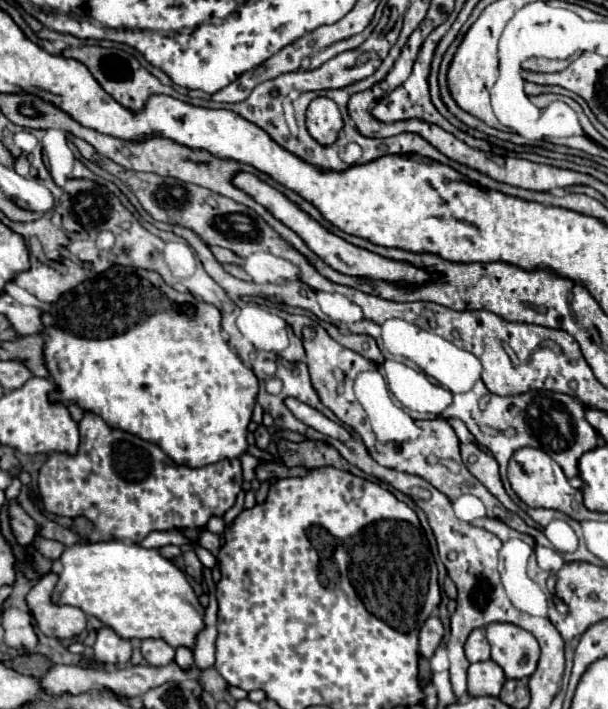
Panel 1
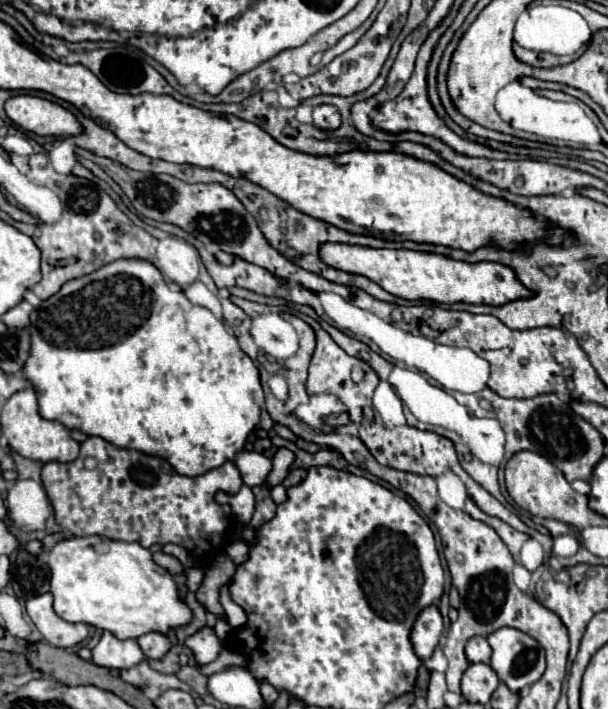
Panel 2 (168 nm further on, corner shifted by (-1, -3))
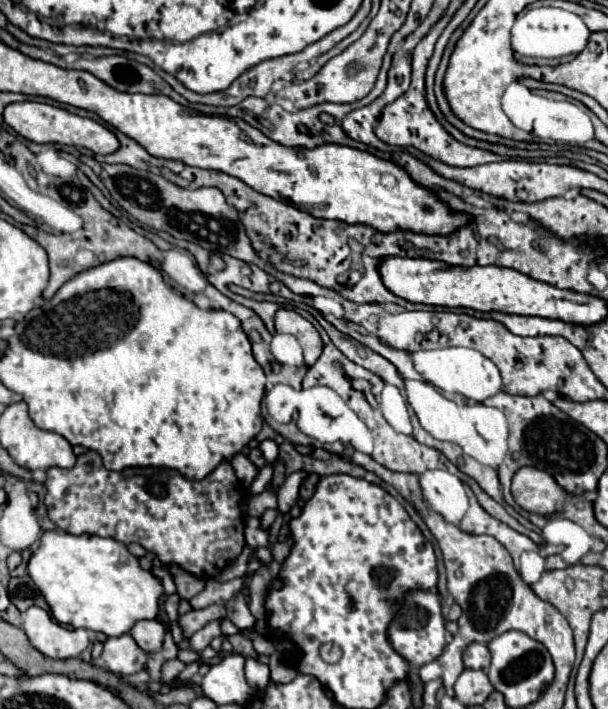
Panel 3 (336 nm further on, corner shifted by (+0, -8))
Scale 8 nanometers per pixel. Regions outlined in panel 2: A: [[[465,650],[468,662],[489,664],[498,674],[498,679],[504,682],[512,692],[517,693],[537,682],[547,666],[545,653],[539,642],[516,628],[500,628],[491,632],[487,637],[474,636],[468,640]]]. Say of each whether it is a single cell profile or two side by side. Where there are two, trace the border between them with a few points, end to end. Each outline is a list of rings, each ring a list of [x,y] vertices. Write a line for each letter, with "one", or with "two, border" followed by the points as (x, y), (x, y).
A: two, border (486, 637), (485, 639), (491, 649), (490, 663)

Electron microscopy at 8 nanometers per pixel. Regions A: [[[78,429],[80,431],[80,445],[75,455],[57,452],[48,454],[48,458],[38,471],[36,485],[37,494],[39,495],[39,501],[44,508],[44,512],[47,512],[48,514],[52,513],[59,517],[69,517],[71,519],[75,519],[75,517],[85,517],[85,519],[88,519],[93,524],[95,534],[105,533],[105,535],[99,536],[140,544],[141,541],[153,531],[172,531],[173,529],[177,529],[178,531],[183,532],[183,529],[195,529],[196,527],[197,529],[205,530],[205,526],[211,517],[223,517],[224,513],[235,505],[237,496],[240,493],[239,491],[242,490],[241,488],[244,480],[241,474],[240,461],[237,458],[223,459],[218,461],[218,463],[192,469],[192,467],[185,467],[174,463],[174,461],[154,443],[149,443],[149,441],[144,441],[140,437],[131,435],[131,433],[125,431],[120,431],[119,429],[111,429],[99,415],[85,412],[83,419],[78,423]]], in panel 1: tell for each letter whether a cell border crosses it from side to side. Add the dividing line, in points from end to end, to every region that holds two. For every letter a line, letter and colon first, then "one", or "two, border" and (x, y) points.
A: one

